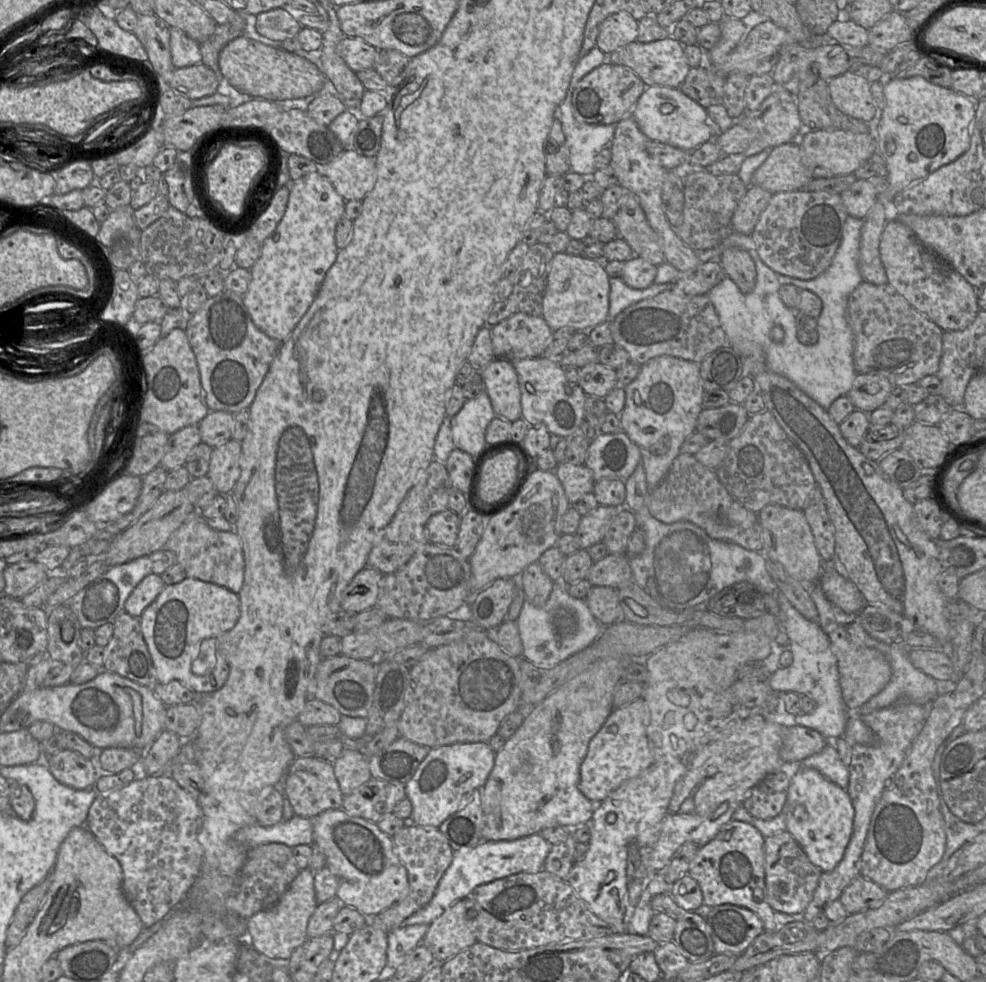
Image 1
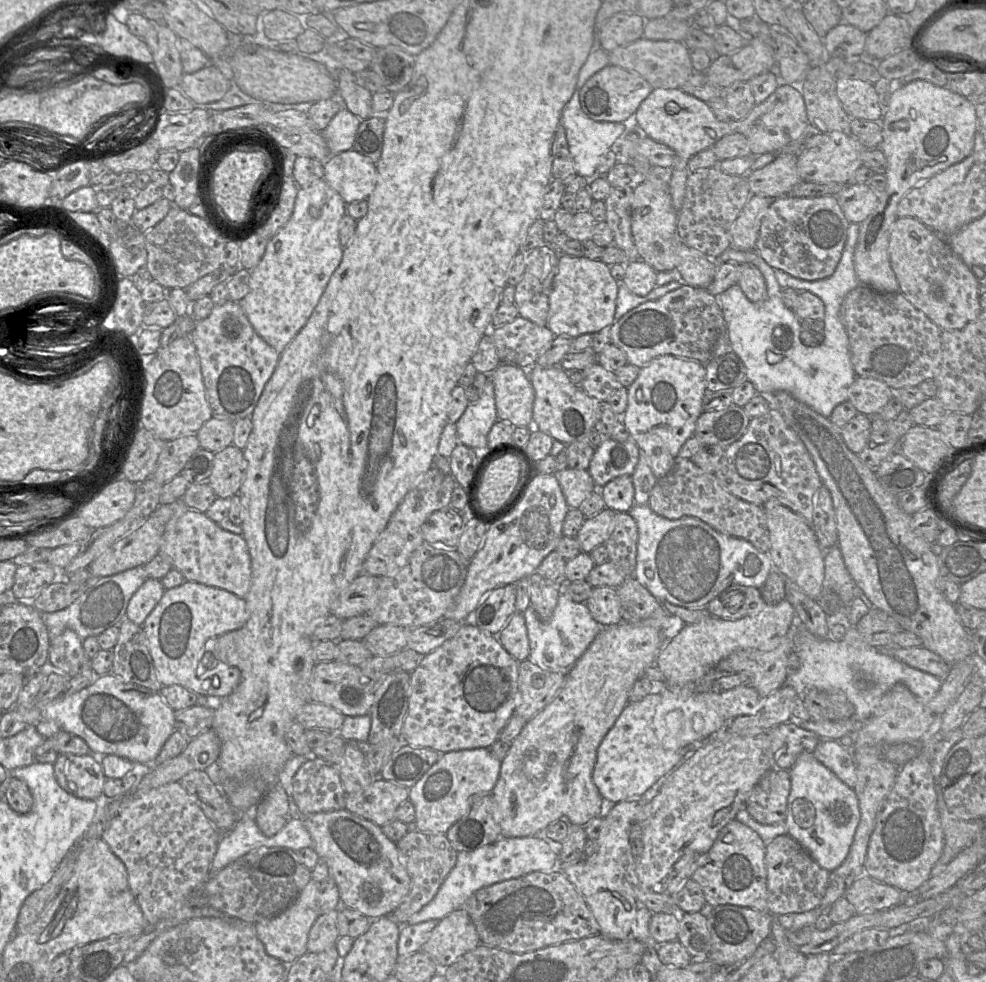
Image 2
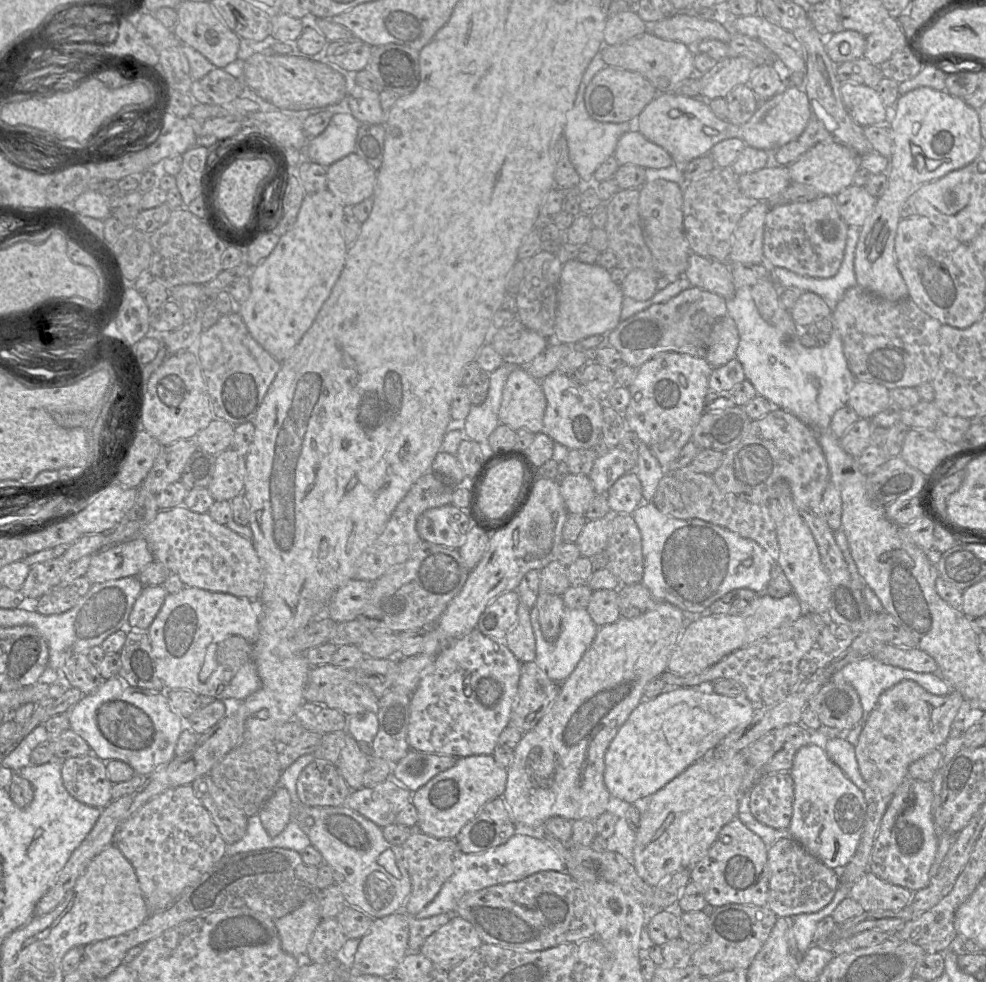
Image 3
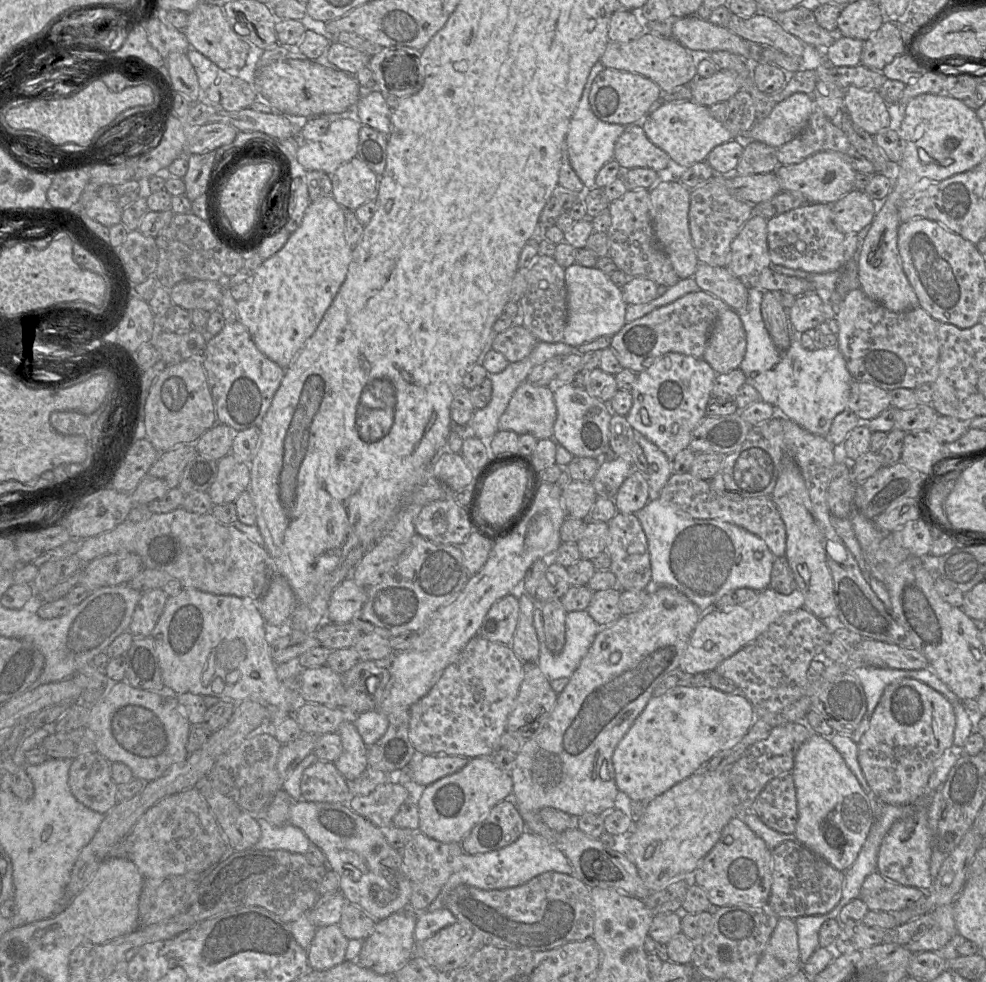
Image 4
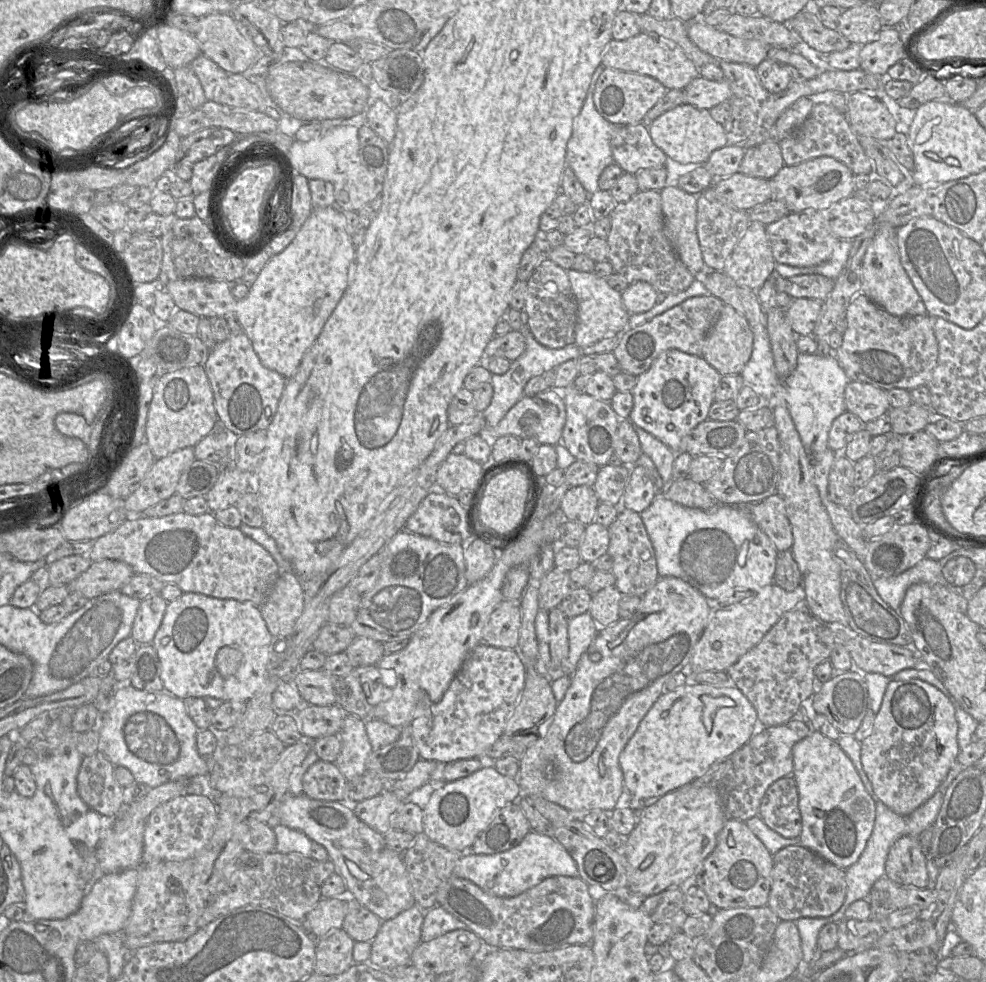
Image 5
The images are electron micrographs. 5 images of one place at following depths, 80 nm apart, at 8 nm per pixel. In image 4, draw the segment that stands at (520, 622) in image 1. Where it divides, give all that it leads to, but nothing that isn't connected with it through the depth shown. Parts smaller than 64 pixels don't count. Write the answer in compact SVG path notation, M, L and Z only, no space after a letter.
M537 603L533 620L539 640L537 663L541 671L549 681L569 679L591 647L600 630L599 625L587 610L568 612L565 621L565 644L560 653L554 654L546 645L541 605Z

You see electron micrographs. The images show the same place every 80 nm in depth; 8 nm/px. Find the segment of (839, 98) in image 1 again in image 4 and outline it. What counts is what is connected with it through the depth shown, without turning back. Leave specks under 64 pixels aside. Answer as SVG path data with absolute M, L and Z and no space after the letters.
M850 86L845 90L845 106L855 125L875 136L889 128L890 116L887 104L877 90L865 90Z

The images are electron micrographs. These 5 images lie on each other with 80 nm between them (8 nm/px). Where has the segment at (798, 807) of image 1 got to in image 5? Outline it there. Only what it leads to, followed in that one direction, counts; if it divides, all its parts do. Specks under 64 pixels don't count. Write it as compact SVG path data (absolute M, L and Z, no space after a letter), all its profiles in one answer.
M814 731L793 746L792 754L802 823L800 845L846 870L859 859L871 836L875 803L836 740Z

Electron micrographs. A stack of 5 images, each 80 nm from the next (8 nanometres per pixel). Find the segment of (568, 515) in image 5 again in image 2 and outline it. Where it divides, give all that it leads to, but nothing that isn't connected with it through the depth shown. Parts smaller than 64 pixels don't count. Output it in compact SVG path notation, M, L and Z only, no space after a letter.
M566 468L555 473L569 508L579 506L598 489L588 470Z

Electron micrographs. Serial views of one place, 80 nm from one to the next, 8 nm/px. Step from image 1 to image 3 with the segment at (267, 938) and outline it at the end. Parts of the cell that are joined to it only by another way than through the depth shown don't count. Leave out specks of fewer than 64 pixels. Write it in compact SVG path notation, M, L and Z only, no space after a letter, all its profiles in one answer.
M312 895L299 908L275 920L284 951L305 959L308 944L321 920L318 895Z

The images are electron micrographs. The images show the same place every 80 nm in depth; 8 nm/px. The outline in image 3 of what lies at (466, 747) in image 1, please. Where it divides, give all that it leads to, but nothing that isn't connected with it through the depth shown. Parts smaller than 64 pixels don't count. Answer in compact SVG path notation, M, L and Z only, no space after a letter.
M472 755L456 757L454 766L432 778L423 787L412 794L411 802L418 812L419 831L437 839L454 839L460 830L471 821L479 810L489 801L502 797L507 782L507 770L499 765L493 755Z

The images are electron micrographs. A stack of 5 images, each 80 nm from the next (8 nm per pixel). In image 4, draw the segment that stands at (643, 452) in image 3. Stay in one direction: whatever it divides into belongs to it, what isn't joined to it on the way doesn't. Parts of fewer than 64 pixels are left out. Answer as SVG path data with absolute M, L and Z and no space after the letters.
M634 430L634 439L643 449L649 465L647 473L649 498L658 499L661 490L673 474L672 463L653 442L636 430Z

